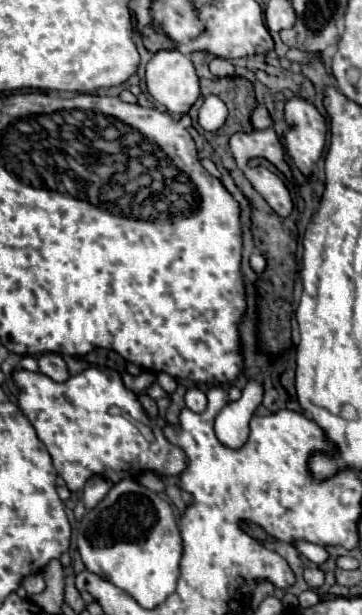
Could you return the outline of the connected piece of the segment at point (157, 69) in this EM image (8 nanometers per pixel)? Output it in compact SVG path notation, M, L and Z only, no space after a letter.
M178 50L156 52L146 66L146 90L158 104L162 104L168 110L168 114L180 114L180 116L188 114L190 106L200 96L200 86L198 86L194 64L190 62L188 56L180 54Z

